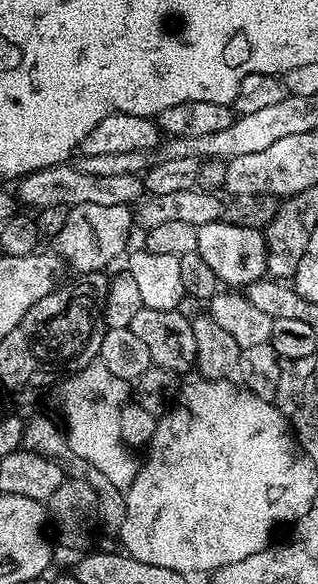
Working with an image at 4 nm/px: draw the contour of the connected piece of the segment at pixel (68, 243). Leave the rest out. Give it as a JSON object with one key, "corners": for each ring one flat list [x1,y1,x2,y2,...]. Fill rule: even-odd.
{"corners":[[79,204,69,207,67,224,63,224,63,232,52,239,51,246,54,246,56,257,64,265,66,262,71,269,78,270,78,275,95,274,109,268,105,266,111,265,121,253,126,253,125,245,129,242,133,226,135,214,129,206]]}

